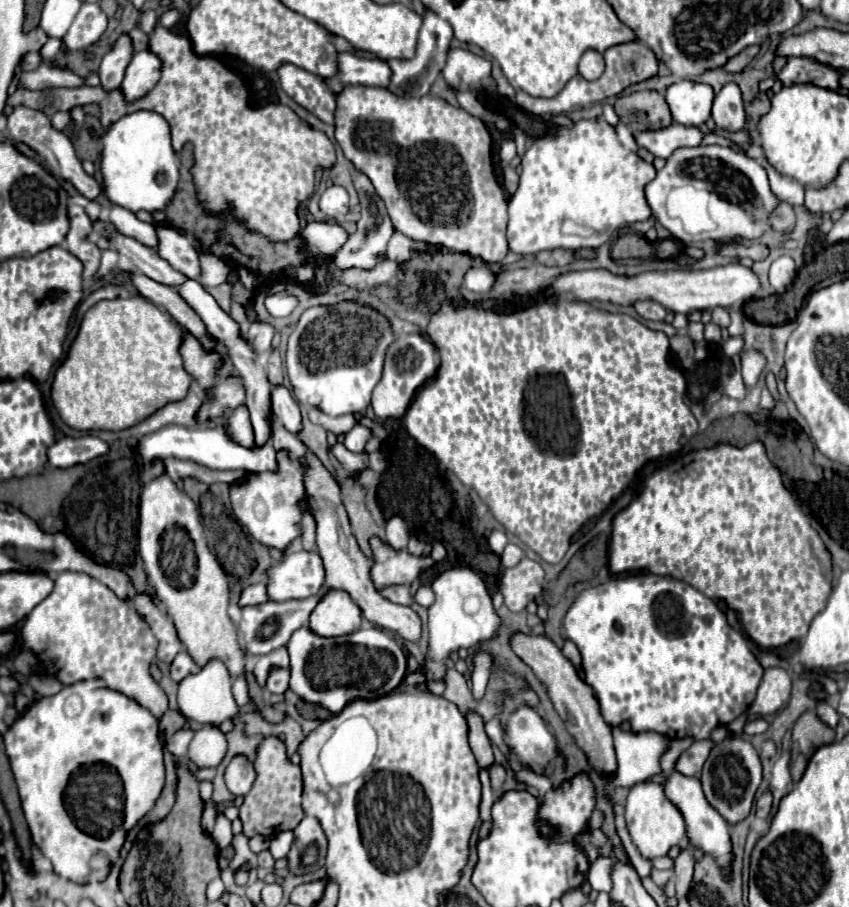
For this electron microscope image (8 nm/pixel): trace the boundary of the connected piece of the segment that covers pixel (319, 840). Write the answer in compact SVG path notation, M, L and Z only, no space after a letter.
M304 817L294 829L294 843L288 853L288 869L294 875L314 873L324 867L326 835L314 817Z

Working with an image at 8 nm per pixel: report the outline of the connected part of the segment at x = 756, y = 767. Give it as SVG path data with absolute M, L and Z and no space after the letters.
M730 739L730 741L718 743L712 749L702 769L700 779L702 779L702 789L708 803L728 821L728 825L736 825L738 821L748 817L756 789L762 781L762 765L760 765L758 751L744 739Z

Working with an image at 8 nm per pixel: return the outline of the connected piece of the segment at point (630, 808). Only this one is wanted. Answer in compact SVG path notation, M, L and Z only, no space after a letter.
M636 783L628 793L624 819L630 839L644 859L668 855L668 851L686 837L684 819L680 811L664 797L664 789L660 783Z

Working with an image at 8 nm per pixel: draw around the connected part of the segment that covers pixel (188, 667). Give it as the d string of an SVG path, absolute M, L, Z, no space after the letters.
M180 651L180 653L176 655L176 659L172 661L172 667L170 667L172 679L174 679L176 683L182 681L184 677L192 675L192 673L198 673L198 671L200 671L200 667L192 661L192 657L188 657L186 651Z

